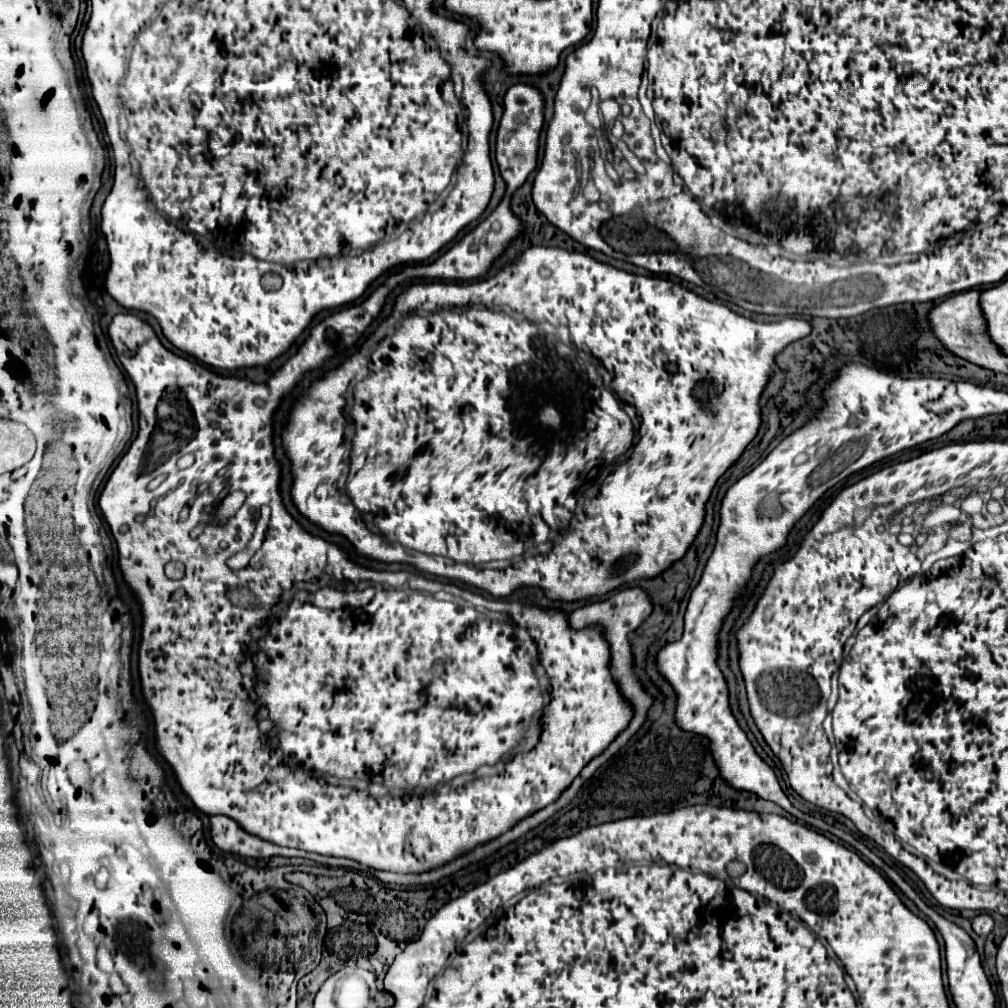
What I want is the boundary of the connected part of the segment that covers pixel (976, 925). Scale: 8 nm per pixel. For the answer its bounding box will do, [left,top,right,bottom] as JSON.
[972,913,994,937]

